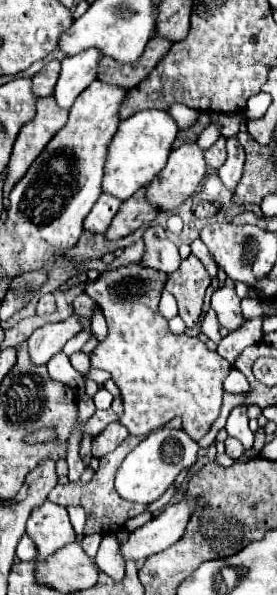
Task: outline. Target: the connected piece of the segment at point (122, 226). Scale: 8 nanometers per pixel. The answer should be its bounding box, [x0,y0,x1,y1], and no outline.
[105,191,157,241]

